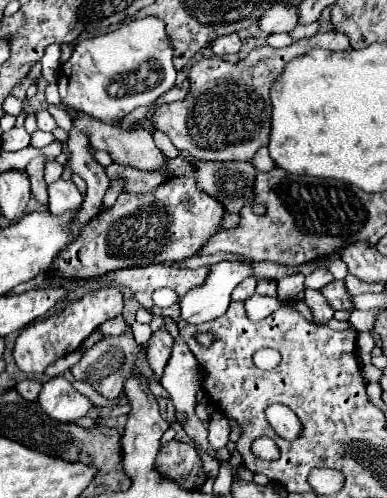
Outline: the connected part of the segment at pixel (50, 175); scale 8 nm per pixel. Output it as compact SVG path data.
M48 158L48 162L46 162L44 170L46 184L52 184L54 180L58 180L58 178L60 178L60 174L62 174L62 170L64 170L64 168L62 168L54 158Z

